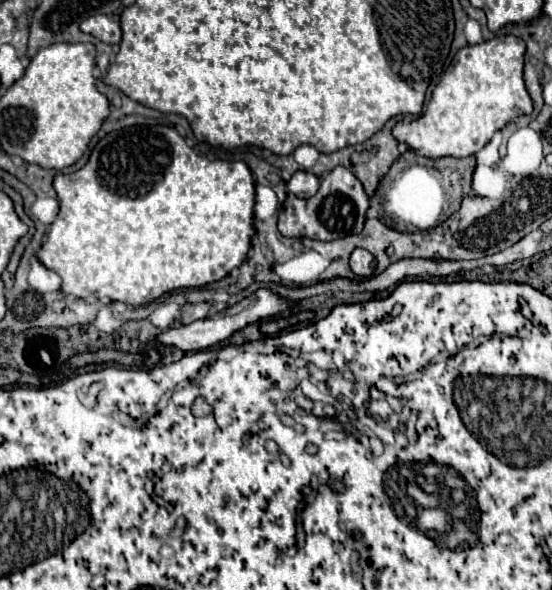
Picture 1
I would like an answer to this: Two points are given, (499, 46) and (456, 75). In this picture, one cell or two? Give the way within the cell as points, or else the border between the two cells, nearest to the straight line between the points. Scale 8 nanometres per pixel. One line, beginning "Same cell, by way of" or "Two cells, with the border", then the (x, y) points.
Same cell, by way of (485, 72)

